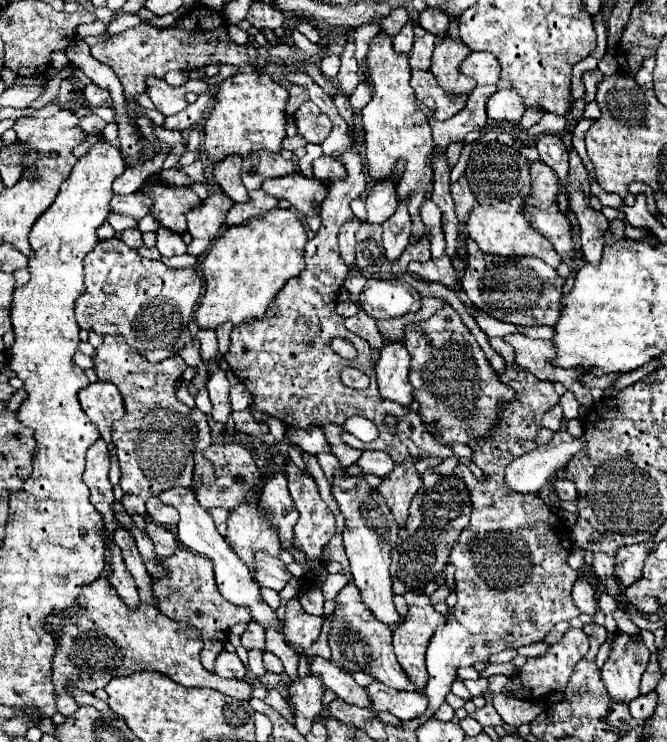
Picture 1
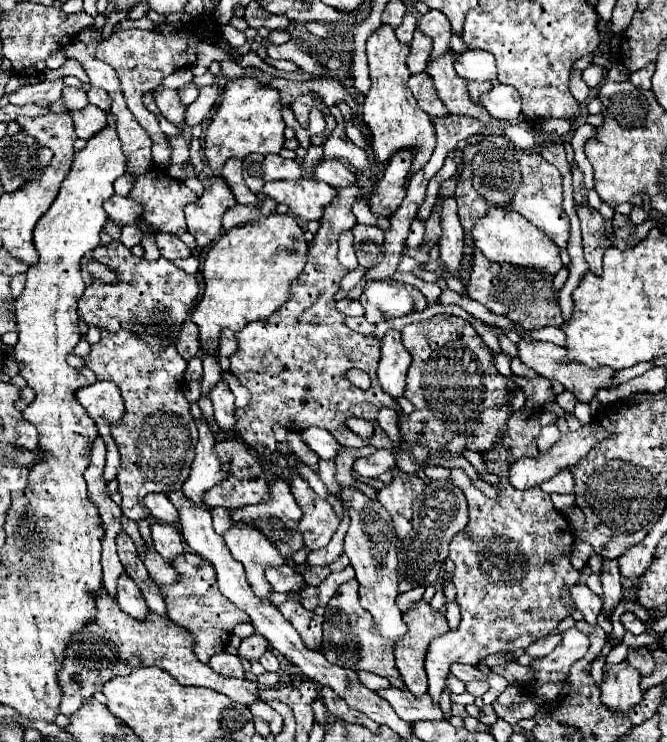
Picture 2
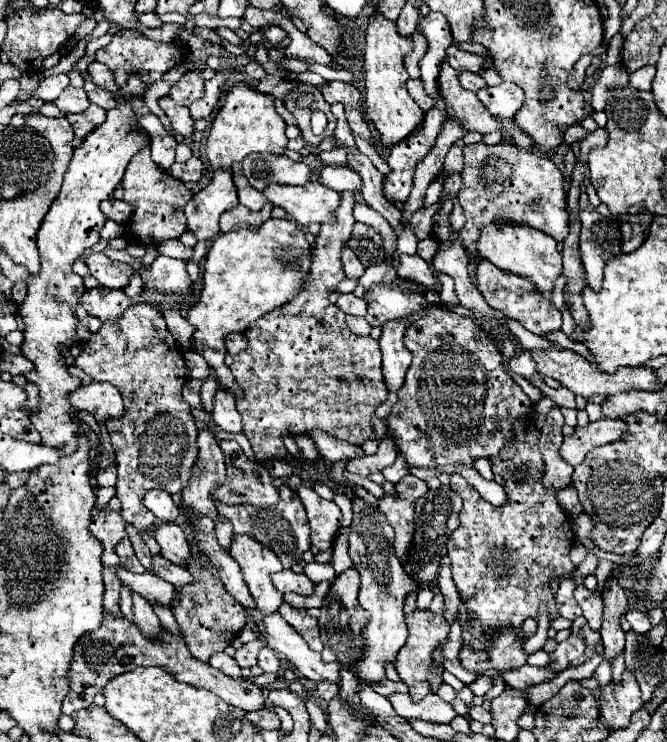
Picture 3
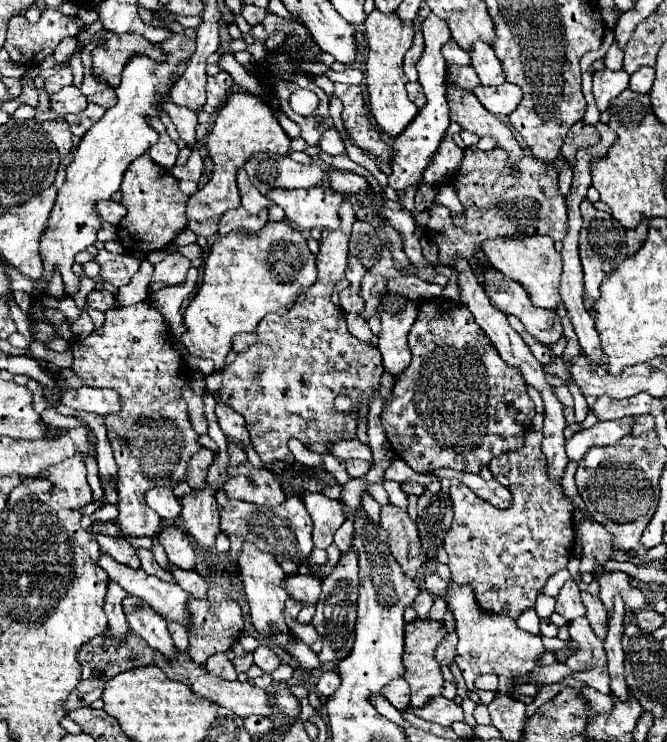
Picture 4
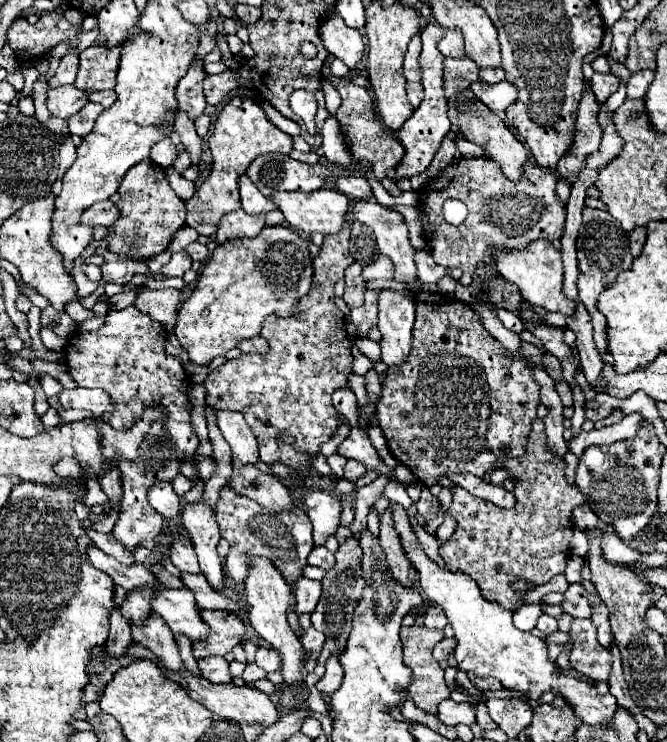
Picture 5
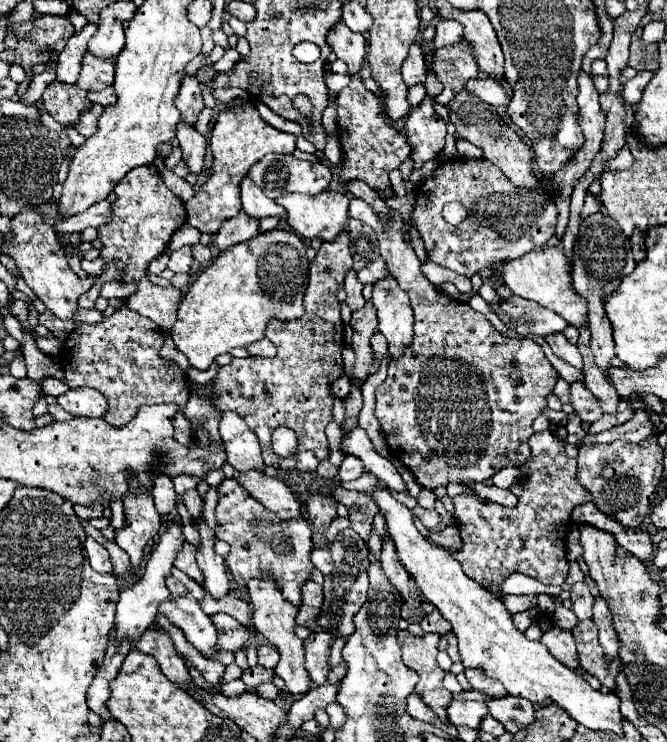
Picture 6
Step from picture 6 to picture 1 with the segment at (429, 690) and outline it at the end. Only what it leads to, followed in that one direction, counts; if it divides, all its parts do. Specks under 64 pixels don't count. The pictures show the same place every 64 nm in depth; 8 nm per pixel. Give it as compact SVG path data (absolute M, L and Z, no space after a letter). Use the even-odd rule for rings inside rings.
M406 592L404 594L406 602L408 602L408 614L406 614L406 622L400 624L396 630L394 630L394 636L392 636L392 644L394 644L394 652L396 652L396 658L398 662L402 664L402 668L406 670L408 678L416 684L416 690L422 690L426 680L428 680L428 670L426 670L426 664L424 664L424 656L426 656L426 648L428 648L428 640L432 638L434 630L438 626L444 624L444 616L438 614L430 602L430 598L426 594L418 594L418 592Z

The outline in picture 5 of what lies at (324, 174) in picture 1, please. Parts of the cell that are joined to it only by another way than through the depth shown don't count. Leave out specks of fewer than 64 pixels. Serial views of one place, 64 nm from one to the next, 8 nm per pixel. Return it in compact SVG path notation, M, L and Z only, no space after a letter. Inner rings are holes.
M354 174L338 176L336 178L336 188L350 198L360 198L360 200L372 198L372 188L366 182L366 178L362 178L362 176L354 176Z

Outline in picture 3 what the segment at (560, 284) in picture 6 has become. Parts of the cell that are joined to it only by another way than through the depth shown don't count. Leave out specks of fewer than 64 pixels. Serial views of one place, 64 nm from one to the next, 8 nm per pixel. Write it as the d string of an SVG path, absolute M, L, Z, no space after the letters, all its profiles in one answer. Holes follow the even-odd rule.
M492 220L490 226L484 226L480 230L480 238L476 240L476 248L486 260L490 260L498 268L530 278L544 298L552 298L554 280L562 274L562 254L558 252L556 246L558 242L540 230L498 220Z

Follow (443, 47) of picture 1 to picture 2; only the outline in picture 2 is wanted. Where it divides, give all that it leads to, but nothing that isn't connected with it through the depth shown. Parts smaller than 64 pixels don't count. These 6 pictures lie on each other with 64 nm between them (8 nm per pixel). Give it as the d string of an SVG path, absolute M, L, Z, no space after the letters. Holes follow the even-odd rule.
M448 50L444 56L438 56L430 66L428 66L428 74L432 76L438 96L442 98L442 102L446 104L446 108L450 110L450 114L462 114L462 116L472 116L482 120L484 124L490 122L488 112L478 106L472 104L466 86L466 80L456 76L454 70L454 60L456 60L458 52Z

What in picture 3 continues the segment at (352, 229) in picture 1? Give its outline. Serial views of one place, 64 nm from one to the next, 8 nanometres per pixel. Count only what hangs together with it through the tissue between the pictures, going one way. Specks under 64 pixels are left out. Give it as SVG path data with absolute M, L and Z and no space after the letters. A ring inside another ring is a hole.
M344 244L342 248L342 266L348 278L360 278L364 274L364 266L360 264L360 260L356 258L356 254L352 252L352 248L348 244Z

